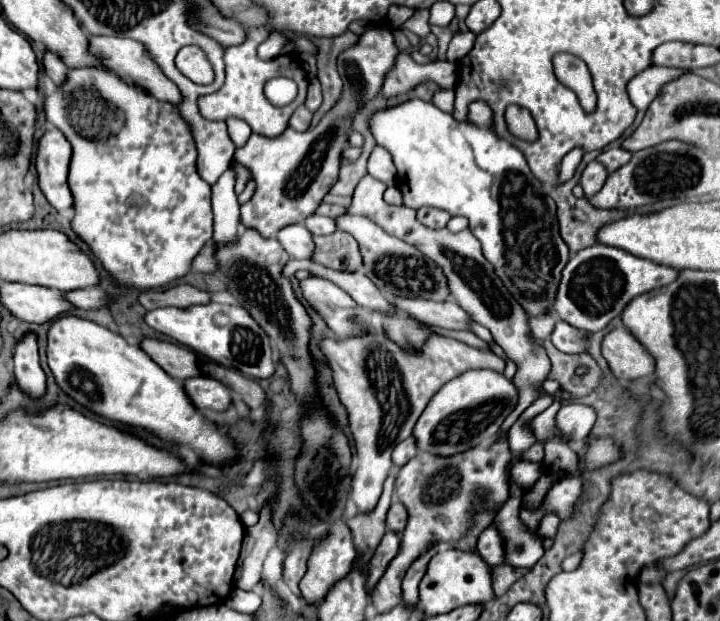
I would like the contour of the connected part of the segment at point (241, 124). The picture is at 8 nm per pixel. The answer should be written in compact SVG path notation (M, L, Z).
M228 118L226 124L228 124L228 132L230 132L232 142L234 142L238 148L244 146L246 140L248 140L248 124L246 124L244 120L238 120L238 118Z

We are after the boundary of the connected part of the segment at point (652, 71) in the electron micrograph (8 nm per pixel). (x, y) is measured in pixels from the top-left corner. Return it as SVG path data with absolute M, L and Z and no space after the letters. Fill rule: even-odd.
M650 66L644 72L636 74L628 82L628 96L634 104L634 108L646 110L650 106L650 102L656 98L660 86L676 76L678 76L676 68L660 68L660 66Z

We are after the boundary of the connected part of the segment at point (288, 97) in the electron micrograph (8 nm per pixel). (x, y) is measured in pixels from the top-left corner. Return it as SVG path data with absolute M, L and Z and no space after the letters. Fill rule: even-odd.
M274 78L264 86L264 93L268 100L276 106L286 106L296 98L298 86L294 80L288 78Z

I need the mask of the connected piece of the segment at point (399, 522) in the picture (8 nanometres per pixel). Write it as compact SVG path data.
M394 500L392 506L390 506L390 510L388 510L388 516L386 516L386 526L388 526L388 530L400 534L400 532L404 530L404 526L406 526L406 518L408 518L406 508L404 508L400 502Z

